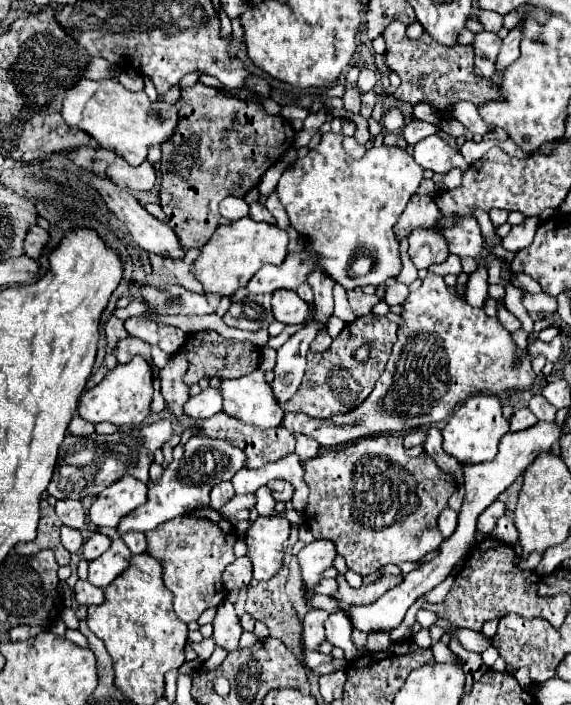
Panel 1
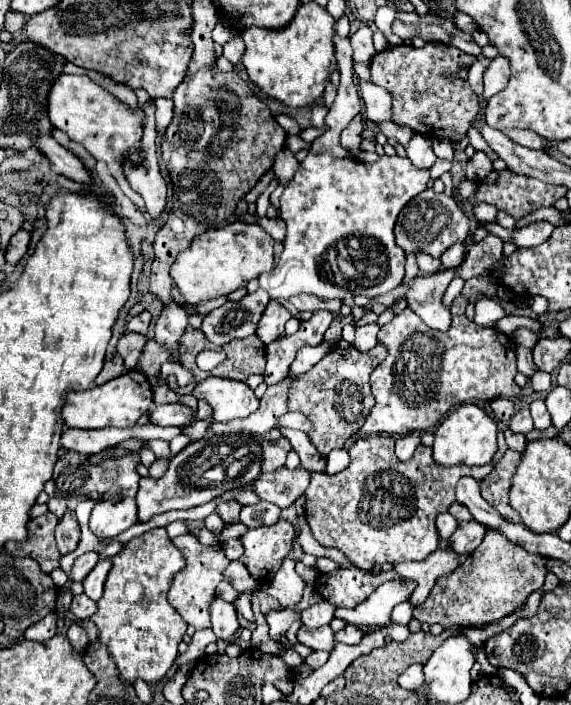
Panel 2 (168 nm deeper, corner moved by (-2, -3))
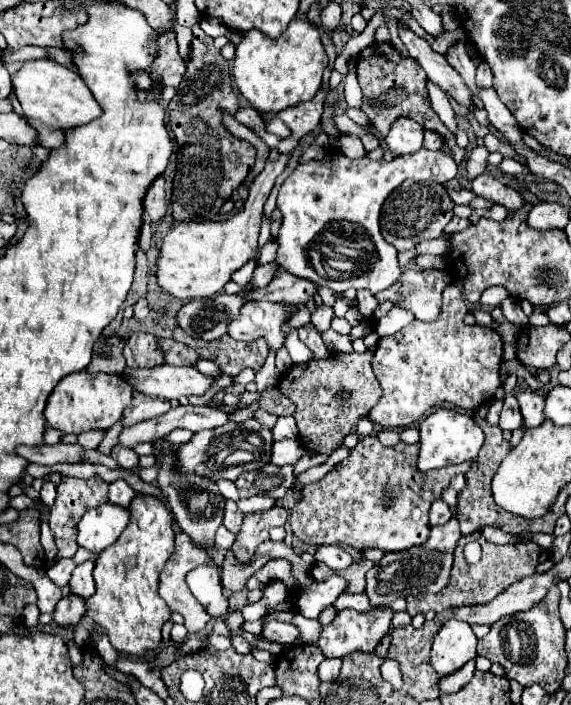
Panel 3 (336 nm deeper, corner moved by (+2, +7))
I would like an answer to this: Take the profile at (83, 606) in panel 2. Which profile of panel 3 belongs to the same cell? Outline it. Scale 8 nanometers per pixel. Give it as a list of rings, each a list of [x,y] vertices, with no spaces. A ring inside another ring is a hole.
[[[69,594],[57,602],[53,622],[61,628],[75,628],[83,616],[85,616],[85,600],[81,600],[81,596]]]

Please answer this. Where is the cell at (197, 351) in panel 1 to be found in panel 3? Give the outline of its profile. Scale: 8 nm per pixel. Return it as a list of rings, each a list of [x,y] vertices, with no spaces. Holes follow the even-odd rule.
[[[177,328],[173,336],[177,342],[195,348],[203,358],[217,362],[227,376],[237,376],[243,368],[253,368],[257,372],[269,354],[267,344],[261,338],[253,342],[237,342],[229,336],[221,336],[213,342],[201,342],[191,338],[187,332],[181,332],[181,328]]]

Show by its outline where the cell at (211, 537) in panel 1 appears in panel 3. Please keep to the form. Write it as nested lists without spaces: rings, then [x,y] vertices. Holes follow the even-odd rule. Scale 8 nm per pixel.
[[[177,532],[175,534],[175,552],[167,560],[167,564],[165,564],[165,568],[163,568],[161,576],[159,576],[159,596],[167,602],[167,606],[169,606],[171,612],[179,612],[183,616],[183,620],[185,620],[183,624],[185,624],[185,628],[187,628],[189,634],[195,634],[195,632],[203,630],[207,626],[207,622],[211,620],[209,612],[195,600],[195,596],[189,592],[189,588],[185,584],[185,574],[189,570],[193,570],[193,566],[203,564],[205,560],[209,560],[209,556],[203,550],[199,550],[197,546],[189,544],[189,536],[185,536],[183,532]]]

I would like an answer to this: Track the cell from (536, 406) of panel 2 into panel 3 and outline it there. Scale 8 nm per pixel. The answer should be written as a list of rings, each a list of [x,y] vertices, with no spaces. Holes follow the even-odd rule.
[[[527,390],[527,392],[517,394],[517,400],[519,400],[519,408],[521,408],[521,414],[523,414],[525,428],[539,426],[545,420],[545,414],[543,414],[545,398],[541,394]]]

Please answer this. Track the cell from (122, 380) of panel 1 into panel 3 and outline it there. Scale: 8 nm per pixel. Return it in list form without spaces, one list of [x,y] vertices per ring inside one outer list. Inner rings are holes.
[[[77,372],[65,376],[55,386],[51,396],[47,398],[47,406],[43,414],[49,428],[55,428],[63,434],[79,436],[89,430],[109,430],[121,418],[121,412],[131,404],[131,398],[133,398],[133,388],[125,384],[123,376]]]

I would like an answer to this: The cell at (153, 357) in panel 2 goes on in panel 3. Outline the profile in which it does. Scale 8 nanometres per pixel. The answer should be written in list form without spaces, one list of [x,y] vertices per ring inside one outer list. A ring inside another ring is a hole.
[[[159,340],[163,352],[165,352],[165,362],[173,366],[195,366],[197,360],[201,358],[193,348],[179,344],[175,340]]]

